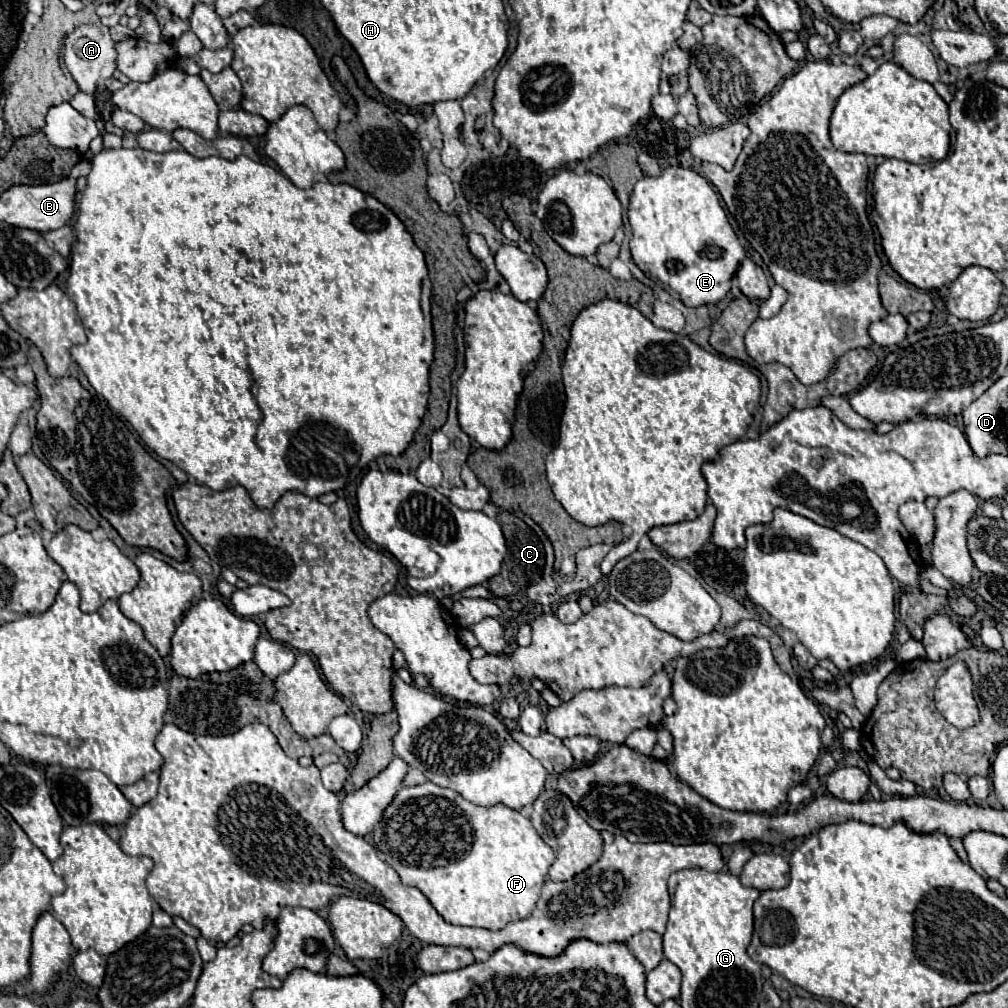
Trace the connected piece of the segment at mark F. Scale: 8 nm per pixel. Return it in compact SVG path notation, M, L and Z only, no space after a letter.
M432 782L420 786L402 786L386 808L382 820L372 830L380 858L390 864L400 880L418 888L436 912L458 926L480 926L500 930L508 922L528 918L540 898L540 888L546 882L554 850L538 836L532 822L520 812L506 806L484 808L468 802L450 788L440 788Z

